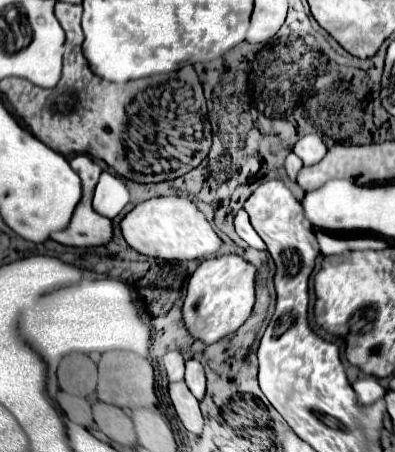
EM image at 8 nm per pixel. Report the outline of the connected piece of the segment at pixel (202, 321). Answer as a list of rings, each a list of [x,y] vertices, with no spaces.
[[[221,255],[203,261],[191,275],[183,305],[183,321],[195,339],[211,345],[235,333],[255,305],[255,267],[239,255]]]

